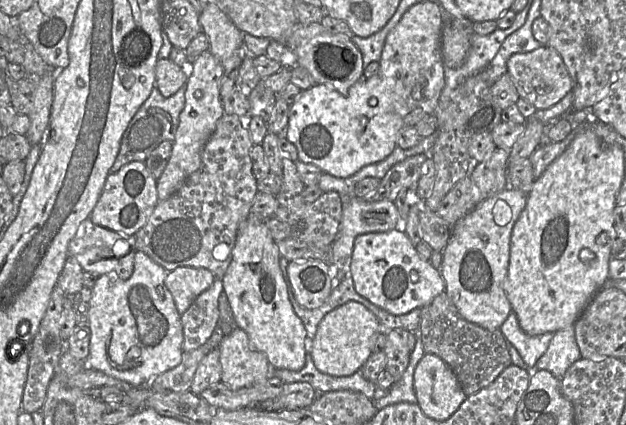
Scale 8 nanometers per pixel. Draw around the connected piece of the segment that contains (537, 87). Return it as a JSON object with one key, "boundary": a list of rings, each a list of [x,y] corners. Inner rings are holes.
{"boundary":[[[548,46],[527,53],[513,54],[507,61],[507,73],[520,98],[534,105],[537,110],[554,106],[571,92],[573,87],[570,73],[562,57]]]}

